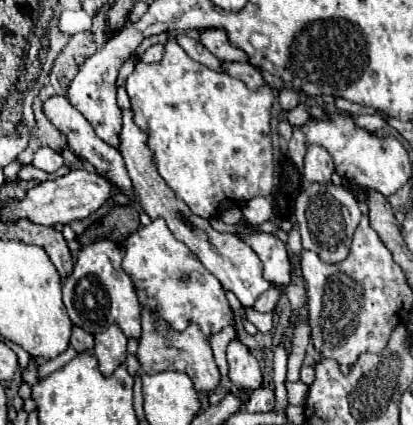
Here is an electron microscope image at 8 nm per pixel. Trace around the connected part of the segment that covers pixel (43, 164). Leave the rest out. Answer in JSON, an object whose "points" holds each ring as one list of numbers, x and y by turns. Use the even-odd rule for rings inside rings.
{"points":[[41,147,41,149,35,151,33,165,39,167,39,169,57,169,57,167,61,167,61,163,63,163,61,153,57,153,49,147]]}

